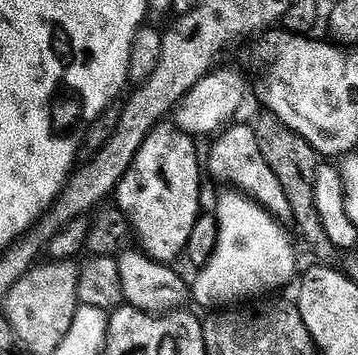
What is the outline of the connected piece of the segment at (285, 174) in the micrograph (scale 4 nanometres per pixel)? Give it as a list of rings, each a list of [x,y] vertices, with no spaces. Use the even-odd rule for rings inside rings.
[[[265,112],[265,115],[258,122],[255,122],[255,129],[259,144],[263,148],[263,156],[267,156],[271,168],[275,168],[275,174],[279,176],[279,180],[287,192],[287,198],[293,208],[292,221],[297,222],[302,236],[315,249],[321,250],[322,256],[325,257],[322,259],[329,260],[333,254],[333,246],[329,243],[329,234],[325,231],[324,224],[321,223],[323,214],[317,201],[317,172],[319,169],[317,158],[319,159],[319,151],[307,139],[299,136],[299,132],[295,132],[290,126],[283,124],[283,120],[279,120],[271,112]]]

